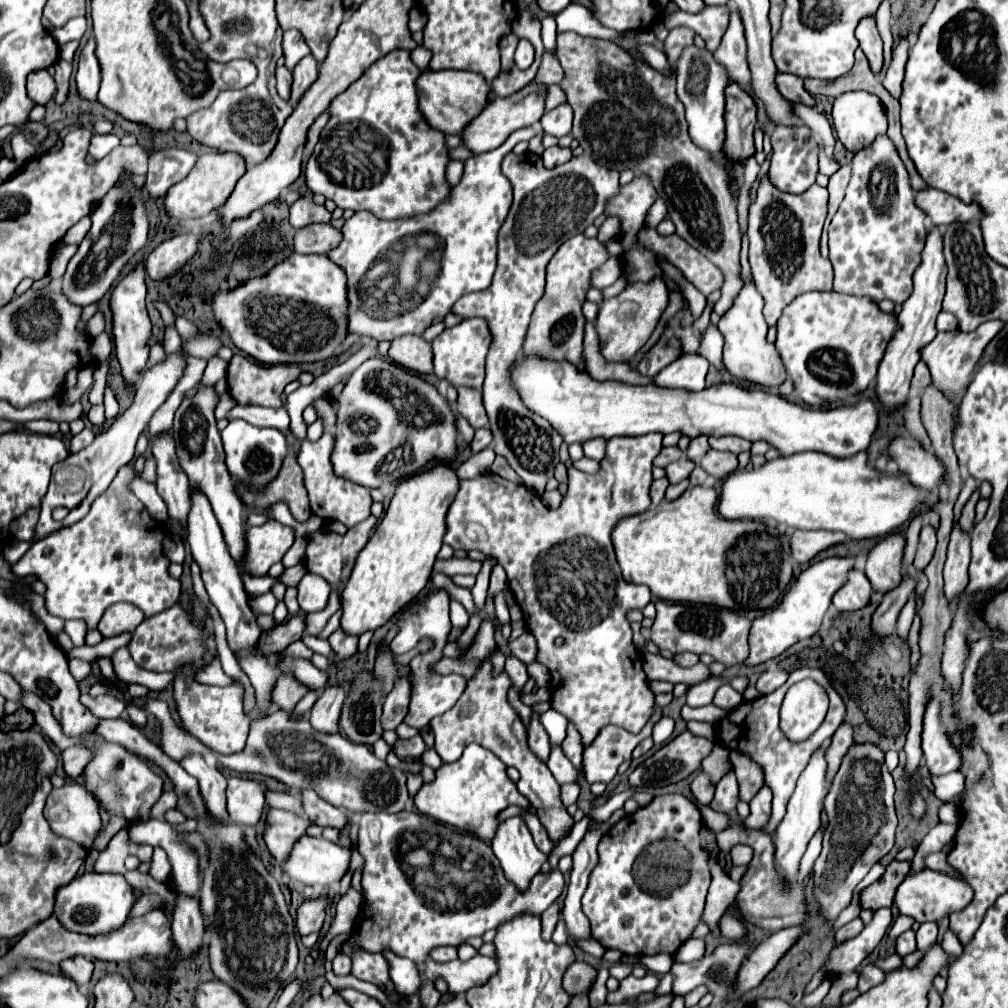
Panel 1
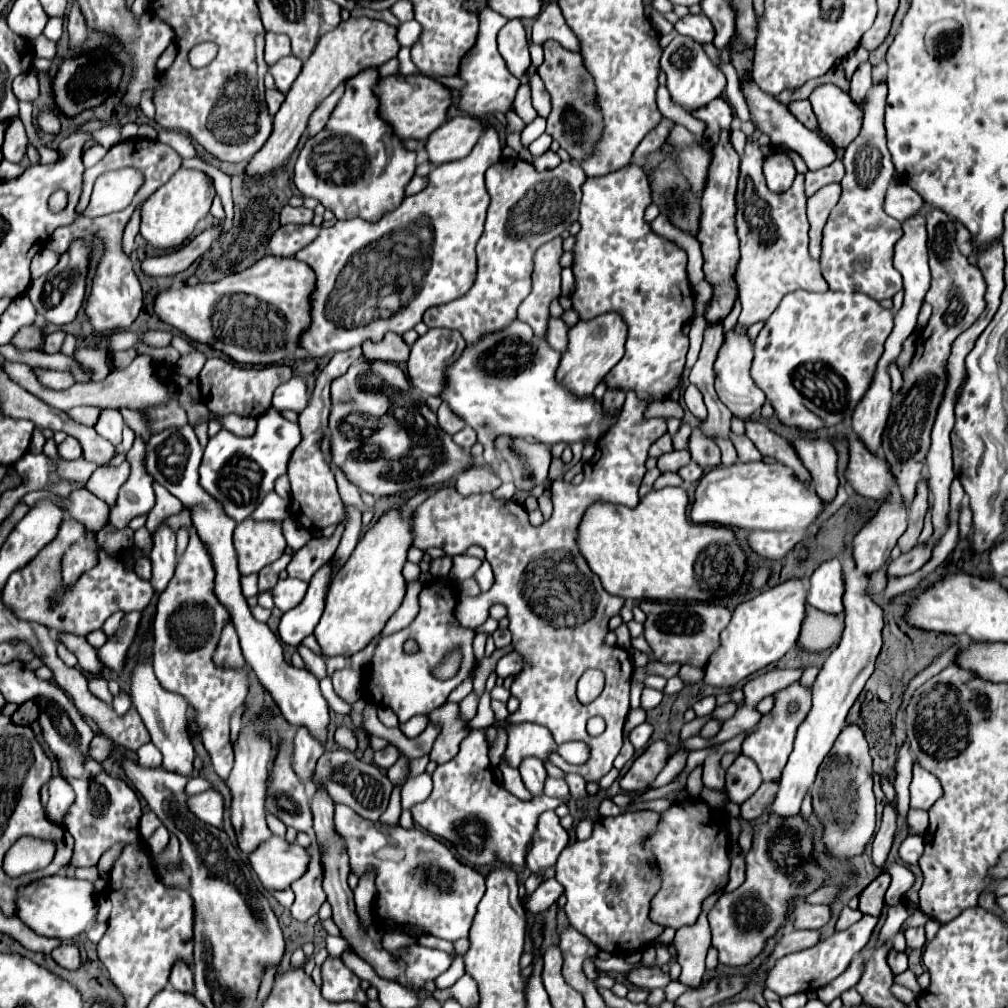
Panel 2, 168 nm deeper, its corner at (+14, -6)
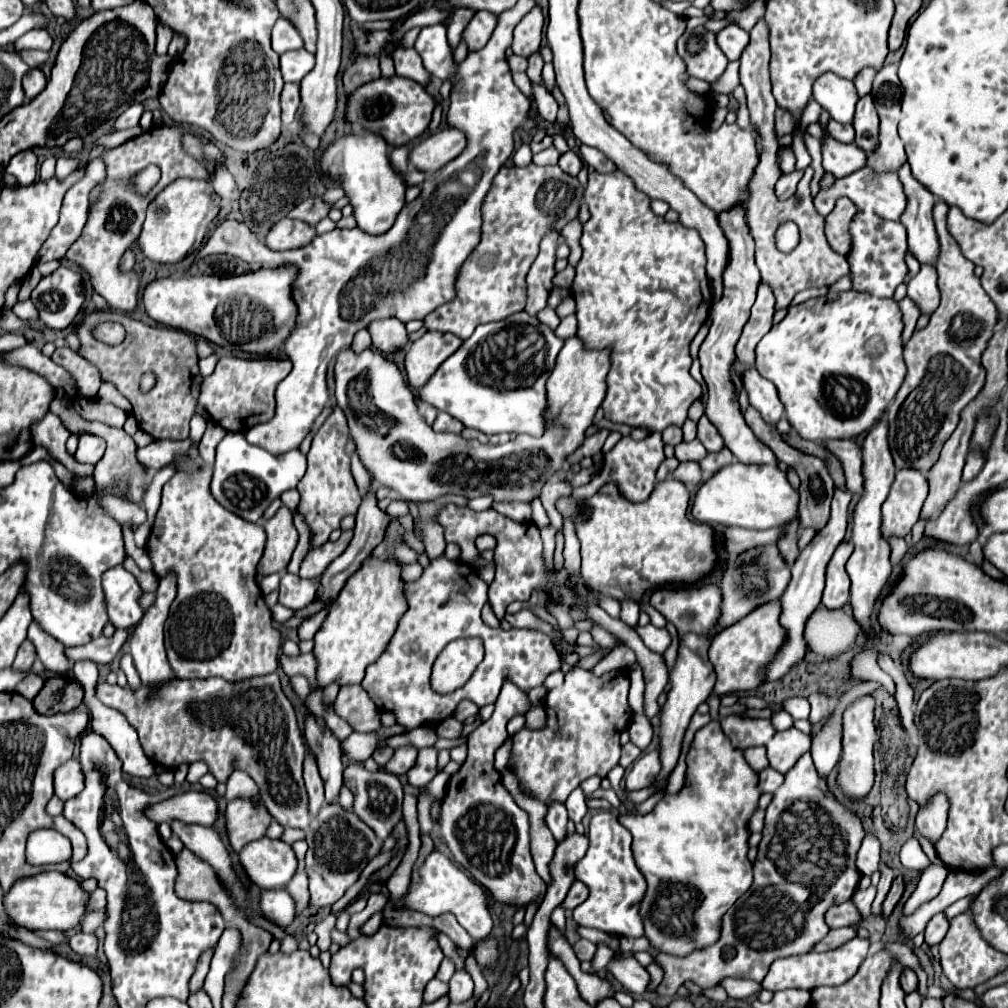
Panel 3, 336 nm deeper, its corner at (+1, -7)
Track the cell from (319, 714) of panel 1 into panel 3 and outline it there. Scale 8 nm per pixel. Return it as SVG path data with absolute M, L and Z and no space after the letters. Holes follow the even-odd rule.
M306 751L304 759L304 781L310 795L310 813L316 815L318 809L324 805L324 783L318 775L318 763L314 763L314 753Z

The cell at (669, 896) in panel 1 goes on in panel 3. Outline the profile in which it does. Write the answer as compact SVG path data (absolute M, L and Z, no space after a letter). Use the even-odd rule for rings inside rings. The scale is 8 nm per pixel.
M602 811L592 817L588 839L588 853L582 861L578 861L578 867L574 867L574 875L578 881L586 883L590 895L574 909L574 921L618 937L644 937L640 903L642 893L646 893L646 879L634 863L630 831L620 823L618 813Z

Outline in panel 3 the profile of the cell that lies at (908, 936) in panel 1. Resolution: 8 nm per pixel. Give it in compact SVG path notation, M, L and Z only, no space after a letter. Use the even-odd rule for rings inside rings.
M904 969L904 971L902 971L900 987L902 987L906 993L912 993L912 991L916 991L916 987L918 987L918 979L916 979L916 973L914 973L912 969Z

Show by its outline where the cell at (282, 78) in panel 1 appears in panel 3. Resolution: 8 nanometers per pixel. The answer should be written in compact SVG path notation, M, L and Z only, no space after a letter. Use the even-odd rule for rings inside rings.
M286 83L282 91L282 123L288 125L296 119L296 109L300 105L300 85Z

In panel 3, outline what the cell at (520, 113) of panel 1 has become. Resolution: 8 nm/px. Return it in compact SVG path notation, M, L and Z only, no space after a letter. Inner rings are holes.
M444 129L430 135L420 145L412 147L410 163L424 173L442 169L450 159L456 159L466 147L466 137L458 129Z

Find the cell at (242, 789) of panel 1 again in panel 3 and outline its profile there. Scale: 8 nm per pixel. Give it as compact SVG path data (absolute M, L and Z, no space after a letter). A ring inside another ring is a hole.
M188 791L166 801L158 801L148 809L148 817L156 823L182 819L184 823L210 827L218 819L218 801L206 791Z

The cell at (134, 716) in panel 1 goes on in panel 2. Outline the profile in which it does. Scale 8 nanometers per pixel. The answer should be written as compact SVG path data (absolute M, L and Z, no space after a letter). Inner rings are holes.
M121 690L117 696L113 696L113 710L117 710L117 714L125 714L129 708L131 708L131 700L125 690Z

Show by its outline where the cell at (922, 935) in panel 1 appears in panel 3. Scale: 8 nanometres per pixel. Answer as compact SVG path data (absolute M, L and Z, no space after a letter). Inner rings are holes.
M944 913L934 915L934 917L930 919L930 923L926 925L926 931L924 931L926 943L928 943L928 945L938 945L938 943L944 939L944 935L946 935L948 925L950 925L950 923L948 923L948 919L944 917Z

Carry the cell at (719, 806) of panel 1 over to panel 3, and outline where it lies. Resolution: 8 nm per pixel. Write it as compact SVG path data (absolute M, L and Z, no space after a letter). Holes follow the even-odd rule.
M734 715L722 719L722 729L736 749L766 745L766 741L776 733L768 719L742 719Z

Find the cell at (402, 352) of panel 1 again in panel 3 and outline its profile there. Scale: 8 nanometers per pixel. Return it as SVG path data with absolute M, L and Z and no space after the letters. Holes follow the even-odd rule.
M392 317L370 323L368 331L372 335L374 347L382 353L396 353L398 349L404 349L410 343L404 323L398 323L398 319Z

